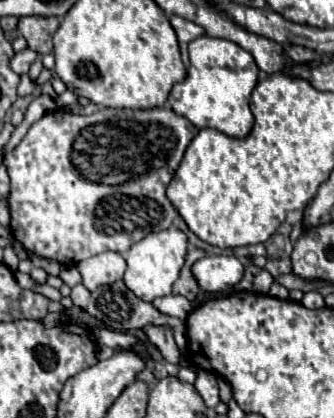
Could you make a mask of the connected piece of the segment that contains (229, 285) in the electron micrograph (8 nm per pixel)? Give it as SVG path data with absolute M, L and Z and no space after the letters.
M206 255L193 265L199 287L209 293L229 293L243 279L243 271L245 267L233 255Z

